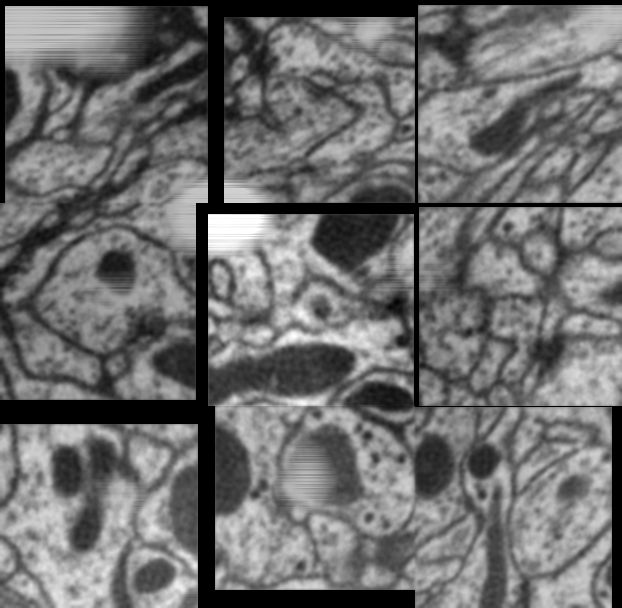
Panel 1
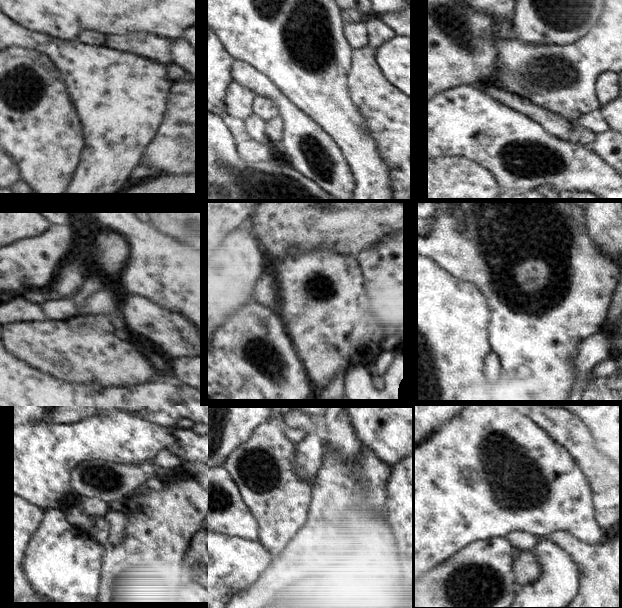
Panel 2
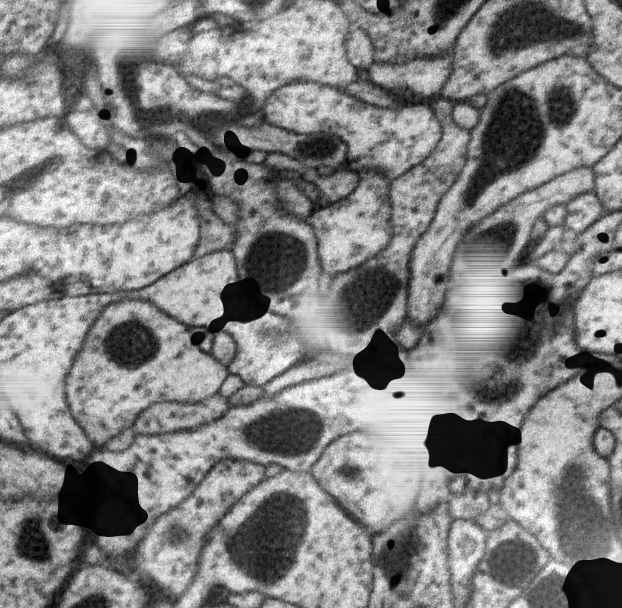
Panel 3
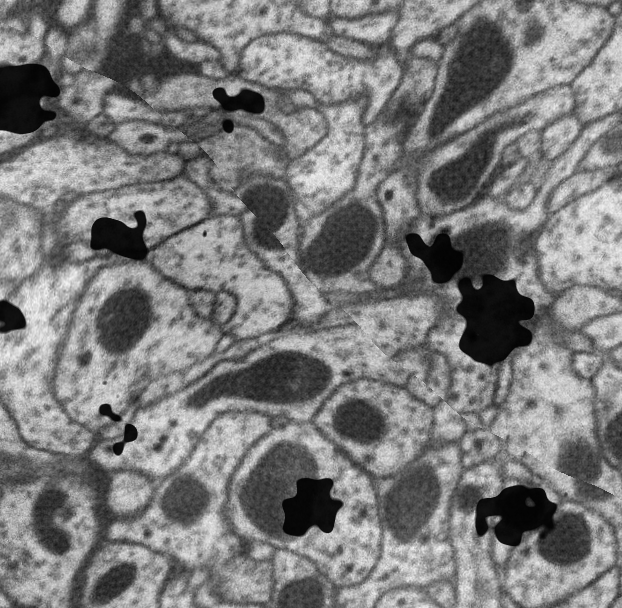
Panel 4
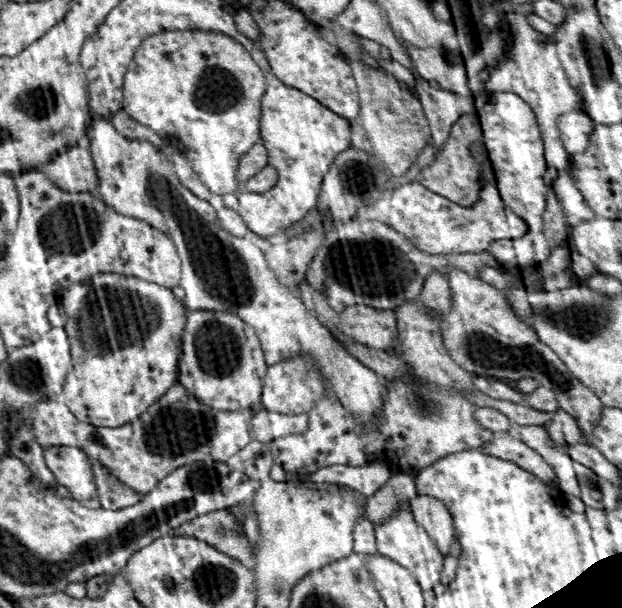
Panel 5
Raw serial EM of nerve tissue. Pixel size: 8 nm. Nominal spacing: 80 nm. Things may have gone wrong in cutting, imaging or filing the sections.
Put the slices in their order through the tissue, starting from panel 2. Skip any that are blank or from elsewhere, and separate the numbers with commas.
2, 3, 4, 5, 1

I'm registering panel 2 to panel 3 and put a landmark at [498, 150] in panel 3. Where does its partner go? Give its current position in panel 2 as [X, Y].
[319, 60]

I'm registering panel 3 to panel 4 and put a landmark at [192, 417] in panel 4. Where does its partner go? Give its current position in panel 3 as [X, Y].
[200, 454]

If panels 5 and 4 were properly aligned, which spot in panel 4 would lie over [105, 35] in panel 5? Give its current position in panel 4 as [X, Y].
[26, 419]

